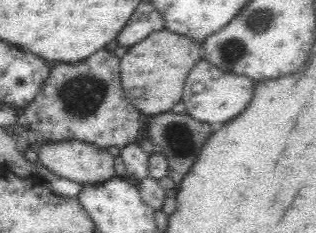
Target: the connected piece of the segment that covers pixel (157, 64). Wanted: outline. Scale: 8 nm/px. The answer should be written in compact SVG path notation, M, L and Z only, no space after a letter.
M166 28L153 31L142 41L130 46L121 57L119 70L126 102L148 115L168 112L182 99L186 78L202 57L201 44L197 41Z

